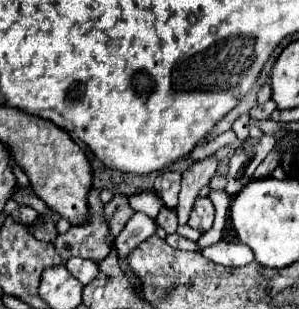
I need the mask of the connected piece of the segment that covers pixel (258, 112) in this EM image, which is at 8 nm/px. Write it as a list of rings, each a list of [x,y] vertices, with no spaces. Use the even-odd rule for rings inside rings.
[[[267,101],[265,105],[255,105],[253,109],[251,109],[251,119],[259,119],[259,121],[263,121],[263,119],[269,119],[271,117],[271,113],[277,109],[277,105],[273,103],[273,101]]]

